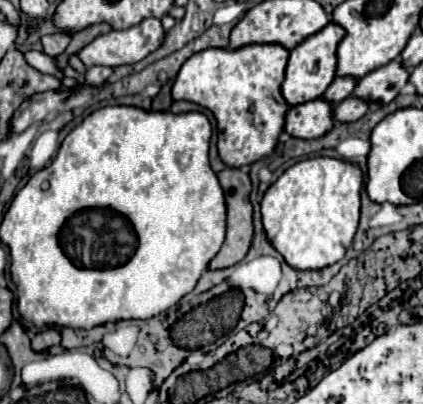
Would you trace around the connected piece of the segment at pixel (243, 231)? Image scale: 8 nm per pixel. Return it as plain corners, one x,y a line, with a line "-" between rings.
225,168
219,174
219,182
225,190
225,200
227,200
227,238
221,246
221,250
217,252
217,256
211,260
209,268
227,268
233,266
237,262
241,262
245,258
245,254
251,248
251,240
253,240
253,206
249,200
249,194
253,190
251,178
247,172
239,170
239,168

